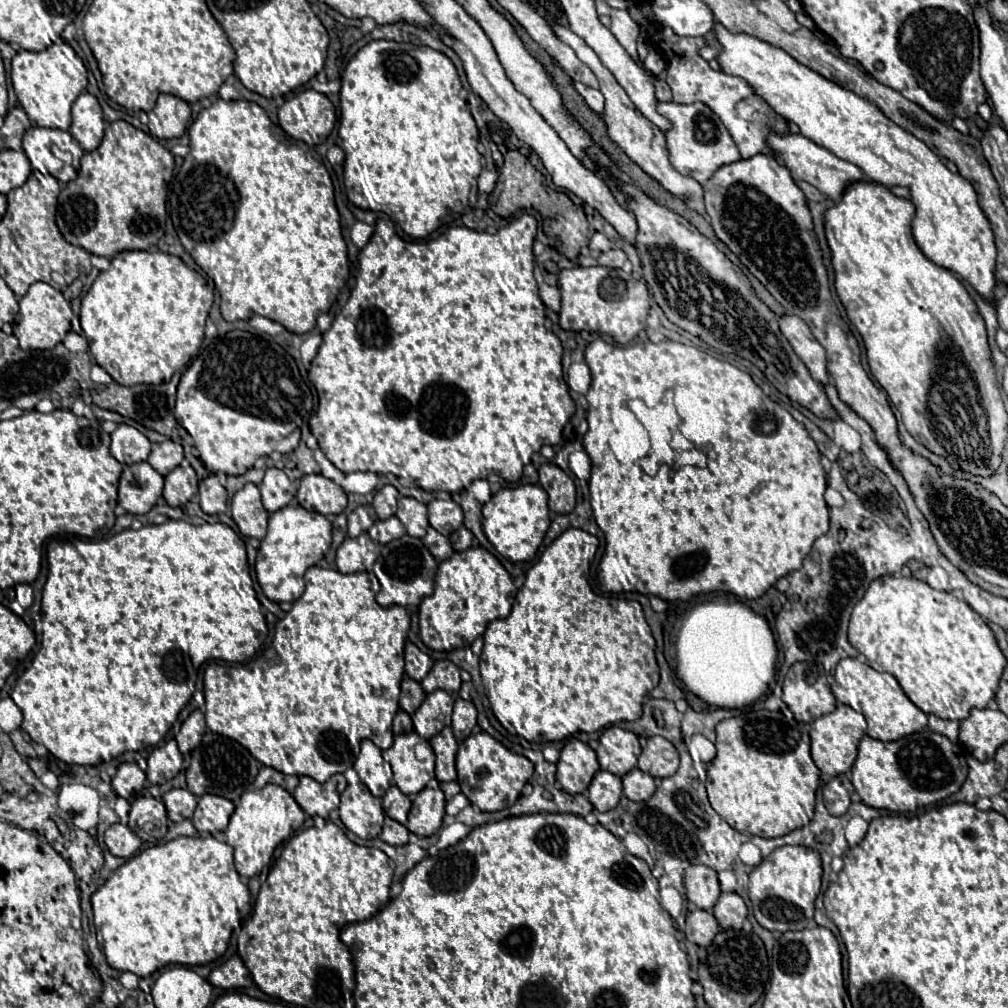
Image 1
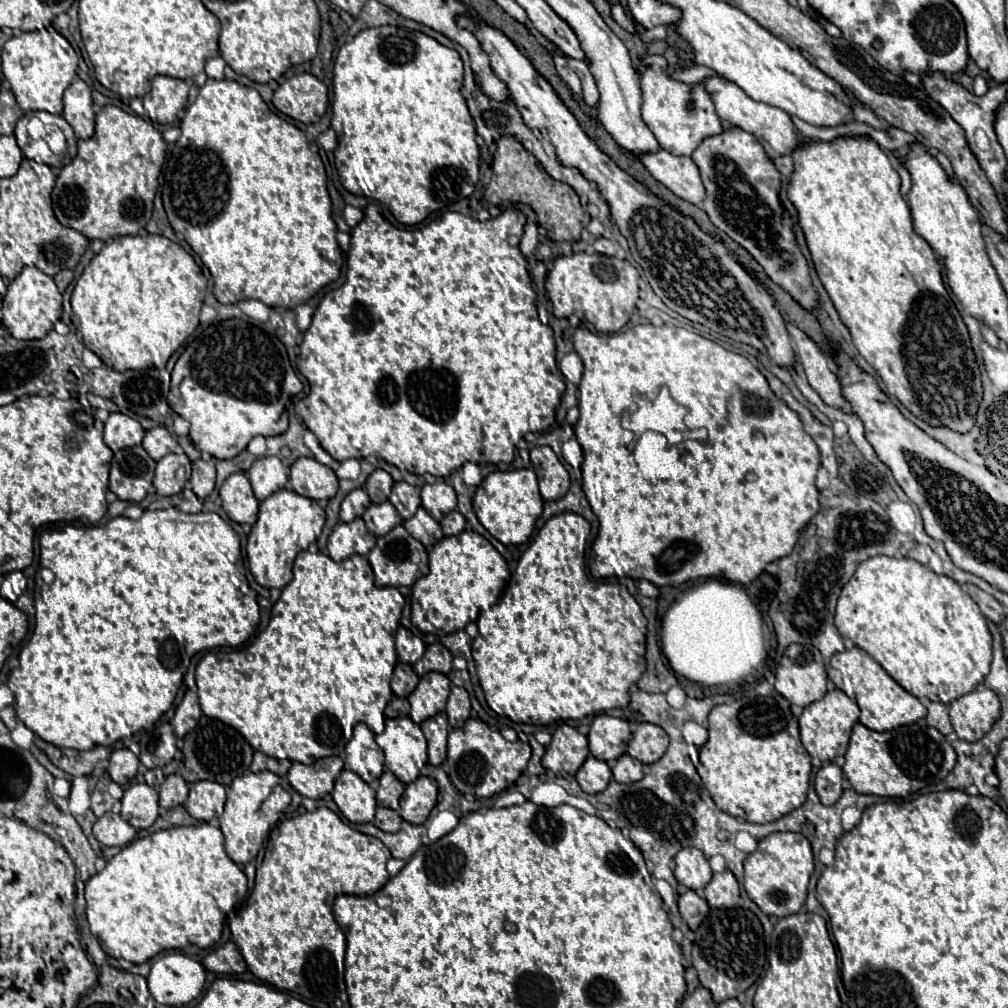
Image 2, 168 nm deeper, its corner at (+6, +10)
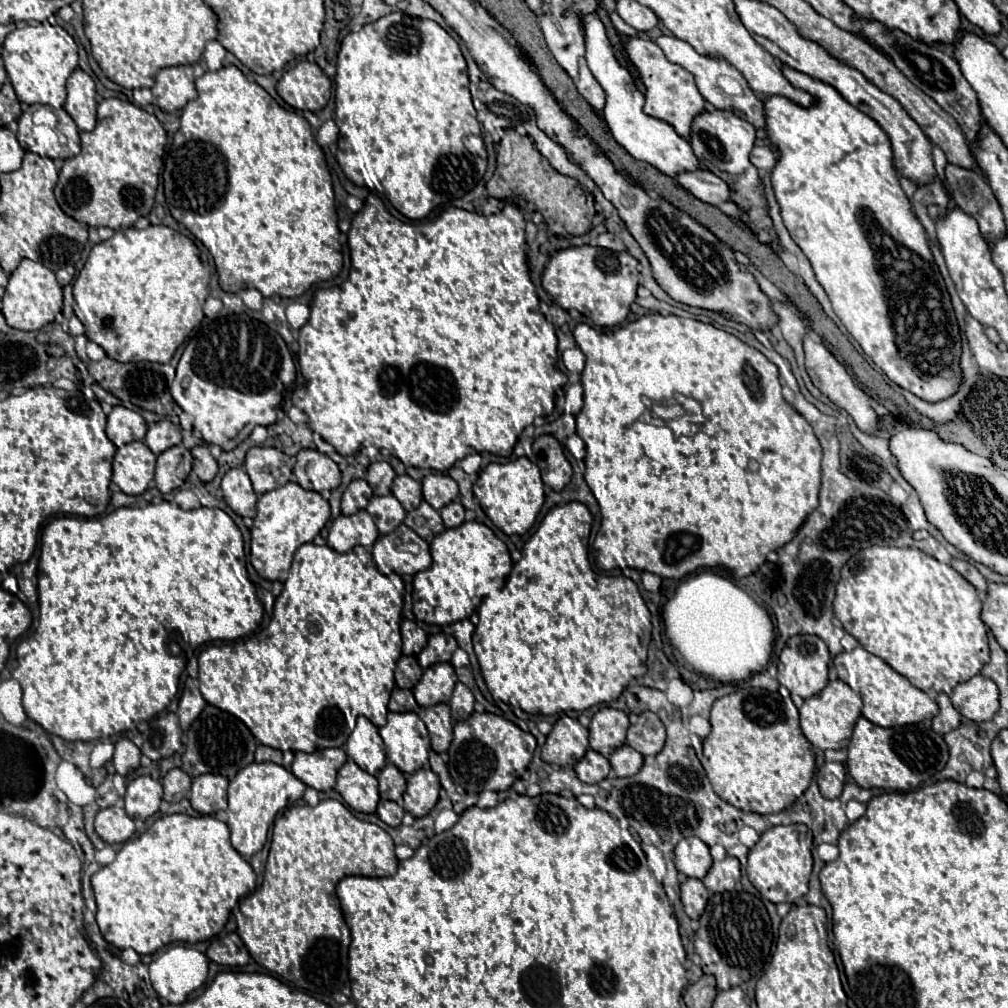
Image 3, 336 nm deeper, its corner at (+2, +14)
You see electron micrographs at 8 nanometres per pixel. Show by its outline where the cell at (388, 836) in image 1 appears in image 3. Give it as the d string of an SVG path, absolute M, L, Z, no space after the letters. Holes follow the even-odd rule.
M381 799L379 805L377 805L377 815L383 823L391 825L391 827L397 827L401 825L401 817L405 815L403 807L397 805L395 801L387 801L387 799Z

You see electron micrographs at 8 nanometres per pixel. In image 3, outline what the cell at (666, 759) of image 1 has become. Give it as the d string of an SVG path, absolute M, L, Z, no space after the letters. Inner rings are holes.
M643 711L639 721L627 731L627 745L639 751L643 757L657 755L661 745L665 745L665 727L661 719L651 711Z

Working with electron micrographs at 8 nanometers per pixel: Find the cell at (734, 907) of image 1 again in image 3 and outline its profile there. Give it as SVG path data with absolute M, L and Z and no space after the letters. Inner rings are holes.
M725 857L723 861L713 861L711 869L703 877L703 883L713 893L723 891L735 891L735 885L739 883L739 859L737 857Z

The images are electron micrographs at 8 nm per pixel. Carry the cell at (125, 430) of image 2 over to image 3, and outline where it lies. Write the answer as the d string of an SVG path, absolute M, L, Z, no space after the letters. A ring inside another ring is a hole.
M119 405L119 407L113 407L113 411L107 415L107 437L117 445L127 445L131 441L141 441L147 433L147 425L145 425L145 419Z

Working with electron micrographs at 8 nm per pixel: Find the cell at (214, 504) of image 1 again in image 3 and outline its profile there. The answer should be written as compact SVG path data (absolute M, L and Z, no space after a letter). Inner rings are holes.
M197 445L191 449L193 453L193 471L199 475L203 483L211 481L217 475L217 461L209 453L207 445Z

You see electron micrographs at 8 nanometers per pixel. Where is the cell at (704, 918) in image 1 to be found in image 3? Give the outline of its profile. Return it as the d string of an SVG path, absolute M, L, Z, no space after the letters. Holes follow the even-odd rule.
M685 879L681 883L681 901L683 901L683 909L691 919L699 919L701 913L705 911L709 899L709 891L707 887L699 881L699 879Z

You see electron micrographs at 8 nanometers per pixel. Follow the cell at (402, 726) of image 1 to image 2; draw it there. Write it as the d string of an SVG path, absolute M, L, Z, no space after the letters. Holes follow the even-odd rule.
M393 697L385 709L385 717L407 717L407 715L409 715L409 701Z

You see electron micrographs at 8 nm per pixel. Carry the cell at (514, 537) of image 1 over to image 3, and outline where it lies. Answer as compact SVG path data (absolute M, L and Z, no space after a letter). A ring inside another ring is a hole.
M519 457L507 463L489 463L473 483L473 493L487 517L507 535L523 535L529 531L529 527L535 523L545 495L539 467L527 457Z

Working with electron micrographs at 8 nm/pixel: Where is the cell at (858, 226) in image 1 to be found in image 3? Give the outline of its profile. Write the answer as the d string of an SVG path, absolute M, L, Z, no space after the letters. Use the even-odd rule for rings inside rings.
M781 63L781 71L793 87L815 97L815 103L807 109L781 95L763 99L769 147L779 151L771 185L791 239L811 261L815 277L845 329L891 381L931 403L951 397L961 385L959 325L945 281L931 255L927 233L911 213L911 203L899 185L887 133L869 115L849 105L835 87L785 63Z

